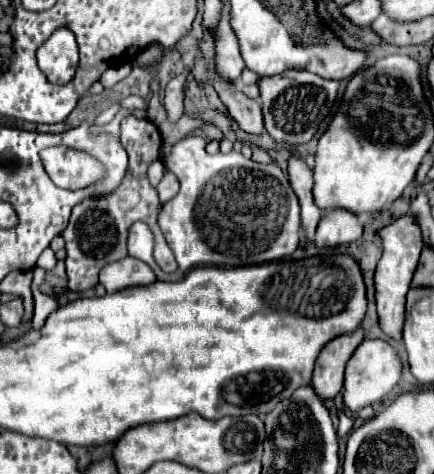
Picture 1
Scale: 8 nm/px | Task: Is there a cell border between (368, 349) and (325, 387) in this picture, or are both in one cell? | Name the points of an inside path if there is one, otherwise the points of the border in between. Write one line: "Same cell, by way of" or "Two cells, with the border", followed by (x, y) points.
Two cells, with the border (342, 392), (347, 362), (364, 339)

